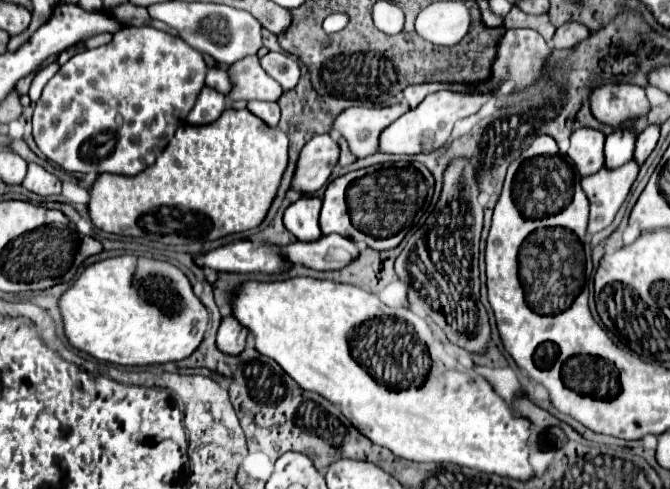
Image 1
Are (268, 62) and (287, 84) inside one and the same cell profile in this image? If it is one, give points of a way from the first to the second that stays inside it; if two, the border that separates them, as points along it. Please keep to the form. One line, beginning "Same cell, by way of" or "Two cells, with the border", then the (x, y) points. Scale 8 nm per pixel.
Same cell, by way of (276, 75)

